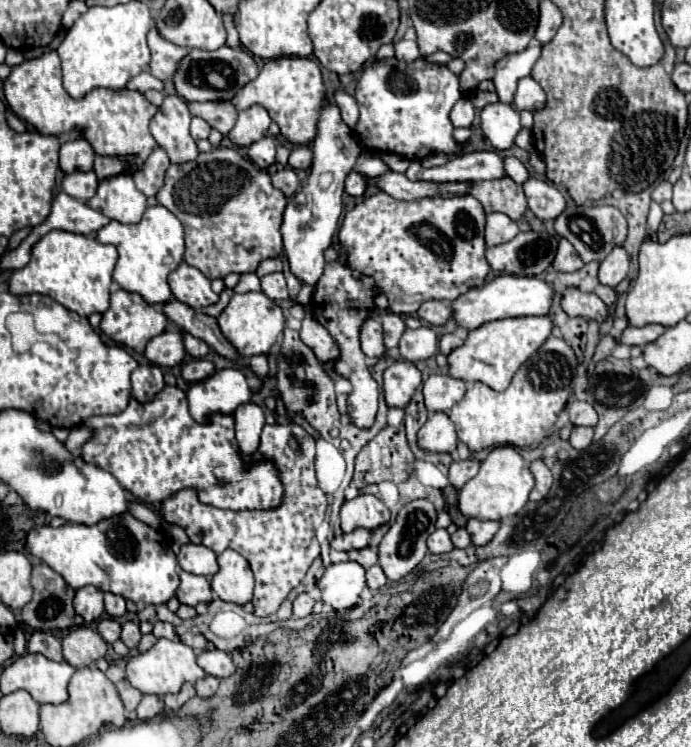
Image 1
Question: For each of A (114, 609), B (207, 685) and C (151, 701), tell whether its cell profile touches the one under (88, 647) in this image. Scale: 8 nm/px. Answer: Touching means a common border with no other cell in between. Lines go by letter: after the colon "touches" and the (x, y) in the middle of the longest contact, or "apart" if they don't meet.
A: apart
B: apart
C: apart

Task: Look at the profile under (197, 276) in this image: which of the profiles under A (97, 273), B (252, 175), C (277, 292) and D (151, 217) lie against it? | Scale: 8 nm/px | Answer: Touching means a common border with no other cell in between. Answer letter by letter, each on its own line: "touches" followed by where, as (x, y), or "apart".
A: apart
B: touches (198, 269)
C: apart
D: touches (168, 276)

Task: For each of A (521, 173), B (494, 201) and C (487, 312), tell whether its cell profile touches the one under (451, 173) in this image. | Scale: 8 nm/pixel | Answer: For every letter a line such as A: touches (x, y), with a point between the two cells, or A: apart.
A: touches (503, 165)
B: touches (488, 179)
C: apart

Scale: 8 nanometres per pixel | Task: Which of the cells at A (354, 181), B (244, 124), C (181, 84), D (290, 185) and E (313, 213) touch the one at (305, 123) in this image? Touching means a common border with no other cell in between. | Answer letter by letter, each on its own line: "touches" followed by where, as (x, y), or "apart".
A: apart
B: touches (262, 107)
C: touches (245, 85)
D: apart
E: touches (318, 122)

